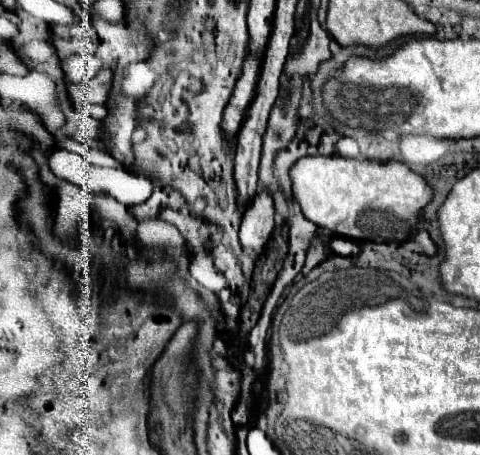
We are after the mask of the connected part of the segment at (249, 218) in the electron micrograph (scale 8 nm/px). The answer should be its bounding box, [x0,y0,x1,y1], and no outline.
[239,194,273,254]

